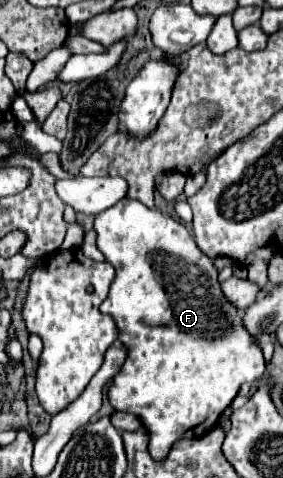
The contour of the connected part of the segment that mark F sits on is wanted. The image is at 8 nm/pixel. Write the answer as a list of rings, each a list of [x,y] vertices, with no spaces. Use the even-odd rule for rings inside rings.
[[[124,197],[120,203],[116,203],[114,207],[102,211],[96,215],[94,219],[94,229],[98,233],[98,249],[104,253],[106,261],[116,269],[116,277],[110,285],[110,293],[108,297],[104,299],[104,303],[100,305],[100,311],[106,311],[108,315],[114,317],[118,329],[120,329],[120,341],[128,347],[128,359],[126,363],[122,365],[120,373],[114,377],[110,389],[108,389],[108,399],[112,403],[112,407],[116,411],[126,411],[126,413],[134,413],[140,417],[140,421],[144,423],[144,427],[148,429],[150,433],[150,455],[154,459],[164,459],[172,447],[174,441],[182,439],[186,433],[188,435],[194,435],[198,431],[198,425],[204,425],[206,423],[206,431],[212,429],[218,421],[218,417],[222,415],[222,411],[234,401],[234,397],[238,395],[238,389],[242,383],[254,383],[262,373],[264,373],[264,357],[262,357],[262,351],[258,345],[254,345],[254,339],[248,335],[248,331],[244,331],[244,325],[242,325],[242,319],[240,319],[240,311],[236,307],[232,307],[232,303],[228,303],[224,299],[224,295],[220,297],[220,283],[218,283],[218,271],[212,263],[212,259],[208,259],[206,255],[202,255],[202,251],[198,249],[196,241],[192,239],[192,235],[186,231],[186,227],[172,219],[168,213],[162,213],[160,209],[156,207],[144,207],[140,201],[134,201],[134,199],[128,199]]]

